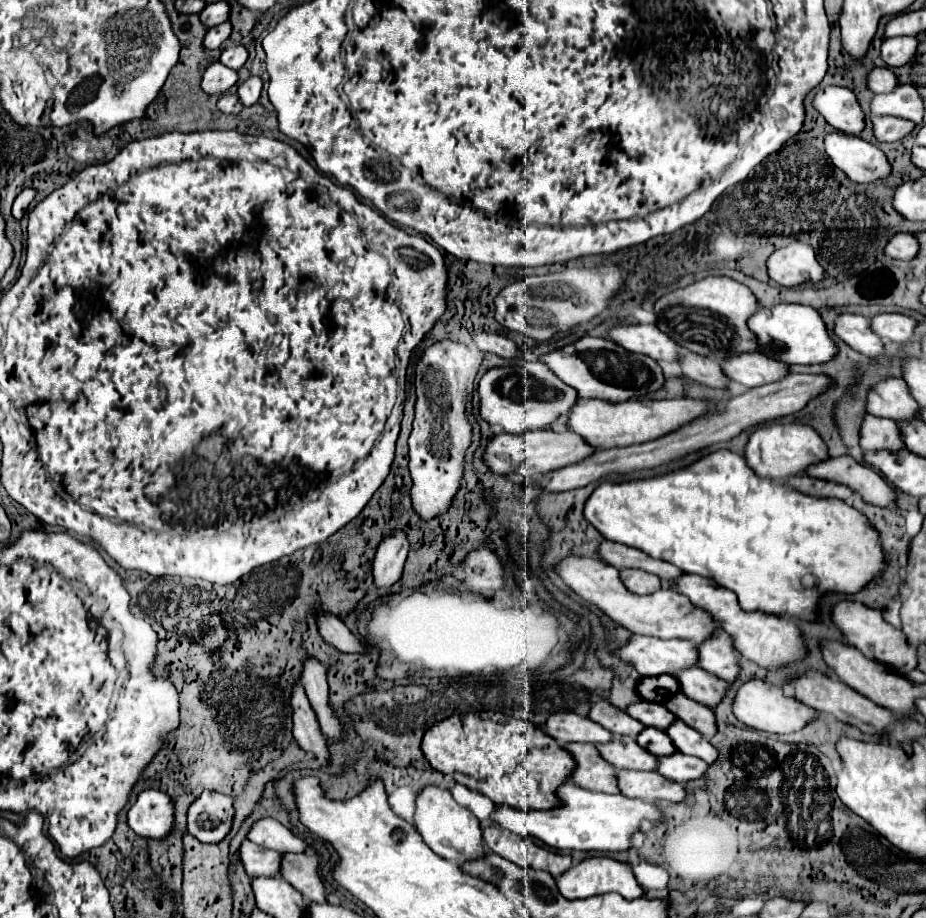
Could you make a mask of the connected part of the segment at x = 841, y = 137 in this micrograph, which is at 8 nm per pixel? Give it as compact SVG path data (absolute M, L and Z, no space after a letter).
M831 132L825 138L825 148L827 156L831 156L831 162L853 182L869 184L891 174L891 164L879 146L869 144L859 136Z

